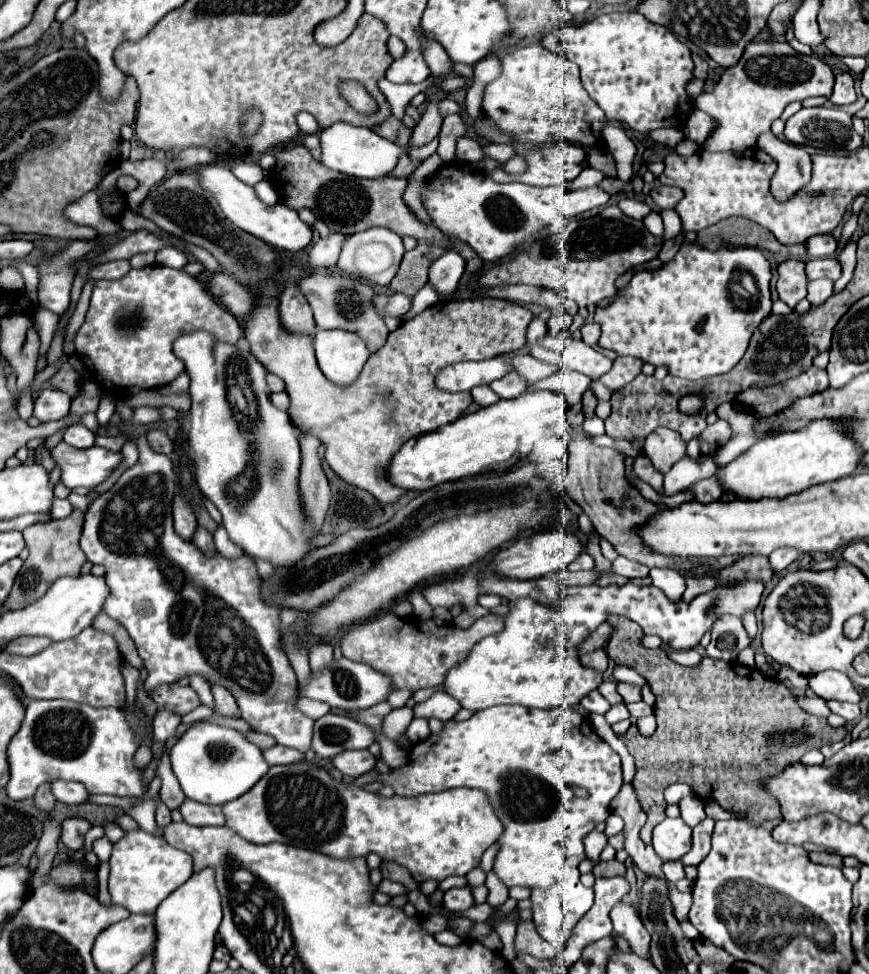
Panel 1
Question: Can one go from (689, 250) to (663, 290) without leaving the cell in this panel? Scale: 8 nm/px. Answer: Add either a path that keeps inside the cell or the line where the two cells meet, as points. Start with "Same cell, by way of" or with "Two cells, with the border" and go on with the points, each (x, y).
Same cell, by way of (692, 264), (686, 276), (671, 290)

